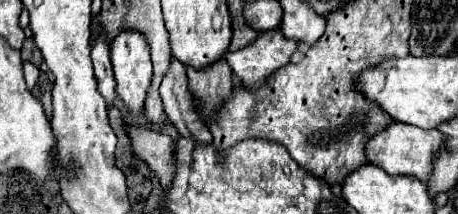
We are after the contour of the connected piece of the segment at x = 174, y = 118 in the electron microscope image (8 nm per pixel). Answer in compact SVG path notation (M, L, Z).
M171 60L171 68L167 70L165 80L161 82L161 98L169 120L179 130L181 136L187 136L201 144L213 142L211 132L207 132L205 130L207 126L203 126L201 120L197 118L197 110L187 90L185 66L181 66L181 62L177 60Z

